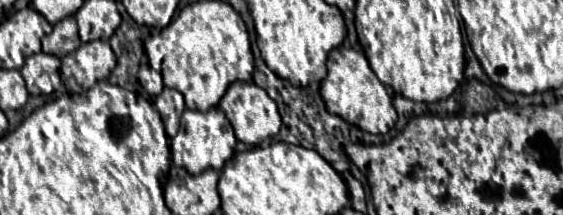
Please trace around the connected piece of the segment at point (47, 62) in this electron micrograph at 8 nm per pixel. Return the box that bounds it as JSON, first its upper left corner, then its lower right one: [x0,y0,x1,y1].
[21,52,61,95]

